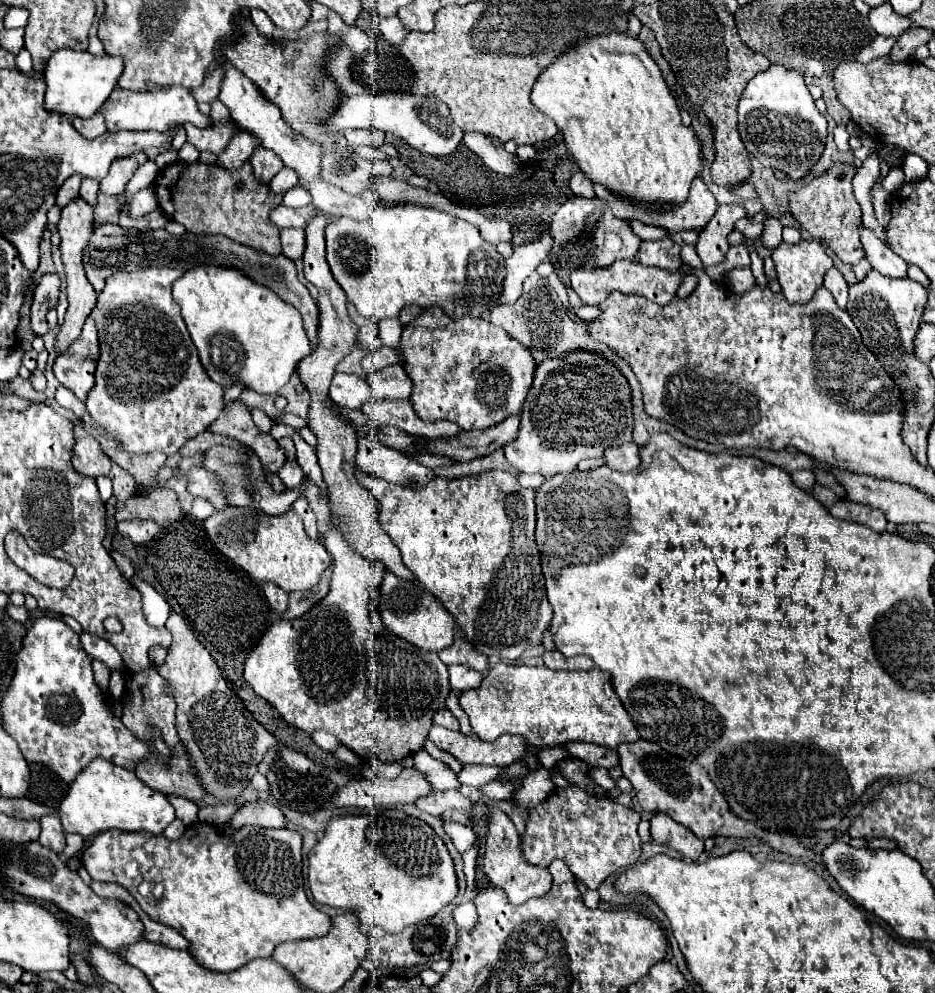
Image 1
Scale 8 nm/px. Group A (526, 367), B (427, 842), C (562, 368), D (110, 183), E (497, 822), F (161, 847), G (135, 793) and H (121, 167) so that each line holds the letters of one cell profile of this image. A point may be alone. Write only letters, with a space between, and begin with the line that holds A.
A
B
C
D H
E
F
G

